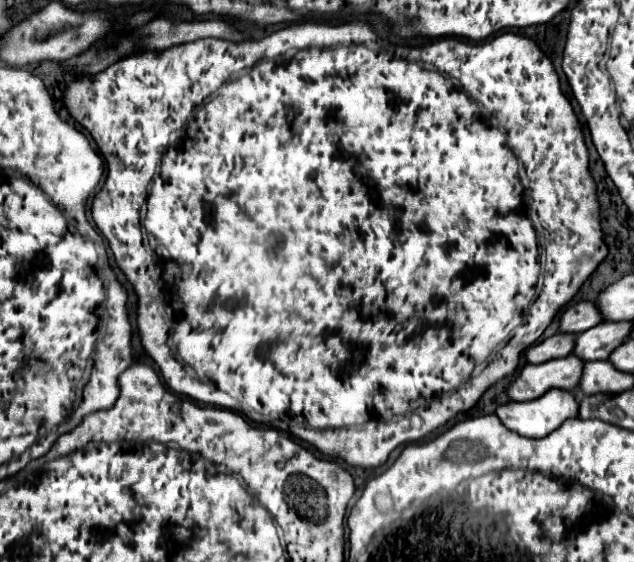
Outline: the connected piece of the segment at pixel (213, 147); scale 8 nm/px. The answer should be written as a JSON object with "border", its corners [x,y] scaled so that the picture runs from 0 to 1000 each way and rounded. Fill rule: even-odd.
{"border":[[[486,39],[486,43],[461,43],[461,46],[454,46],[454,50],[445,50],[445,53],[438,53],[438,57],[432,57],[432,60],[426,60],[426,64],[420,64],[420,68],[413,68],[413,71],[407,71],[407,75],[379,75],[379,78],[369,78],[369,75],[360,75],[360,71],[344,71],[344,68],[325,68],[325,71],[309,71],[309,75],[297,75],[297,78],[284,78],[284,82],[274,82],[274,85],[268,85],[268,89],[262,89],[262,93],[256,93],[256,96],[243,96],[243,93],[230,93],[230,96],[218,96],[218,100],[202,100],[202,103],[196,103],[196,107],[189,107],[189,110],[183,110],[183,114],[177,114],[177,117],[170,117],[170,121],[167,121],[167,125],[164,125],[164,128],[158,128],[158,132],[151,132],[151,135],[148,135],[148,139],[136,139],[136,142],[120,142],[120,146],[114,146],[114,149],[107,149],[107,153],[104,153],[104,157],[101,157],[101,189],[104,189],[104,196],[107,196],[107,203],[110,203],[110,206],[114,206],[114,210],[117,210],[117,214],[120,214],[120,217],[126,217],[126,221],[129,221],[129,224],[132,224],[132,228],[136,228],[136,231],[139,231],[139,235],[142,235],[142,242],[145,242],[145,246],[148,246],[148,253],[151,253],[151,260],[155,260],[155,267],[158,267],[158,270],[161,270],[161,278],[164,278],[164,285],[167,285],[167,292],[170,292],[170,313],[167,313],[167,324],[164,324],[164,331],[161,331],[161,338],[158,338],[158,342],[155,342],[155,345],[151,345],[151,349],[148,349],[148,356],[145,356],[145,370],[142,370],[142,377],[145,377],[145,391],[148,391],[148,399],[151,399],[151,402],[155,402],[155,409],[158,409],[158,413],[161,413],[161,420],[164,420],[164,423],[167,423],[167,427],[170,427],[170,434],[174,434],[174,441],[177,441],[177,448],[180,448],[180,459],[183,459],[183,470],[186,470],[186,477],[189,477],[189,480],[192,480],[192,484],[196,484],[196,491],[199,491],[199,498],[202,498],[202,502],[205,502],[205,505],[208,505],[208,512],[211,512],[211,520],[215,520],[215,527],[218,527],[218,566],[215,566],[215,573],[218,573],[218,594],[221,594],[221,605],[224,605],[224,616],[227,616],[227,623],[230,623],[230,626],[233,626],[233,630],[237,630],[237,633],[240,633],[240,637],[243,637],[243,644],[246,644],[246,648],[249,648],[249,655],[252,655],[252,662],[256,662],[256,669],[259,669],[259,676],[262,676],[262,683],[265,683],[265,687],[268,687],[268,694],[274,694],[274,698],[278,698],[278,699],[281,699],[281,701],[287,701],[287,703],[292,703],[292,705],[293,705],[293,706],[297,706],[297,708],[303,708],[303,712],[312,712],[312,715],[319,715],[319,719],[338,719],[338,722],[344,722],[344,726],[360,726],[360,719],[363,719],[363,730],[372,730],[372,733],[379,733],[379,737],[385,737],[385,740],[388,740],[388,744],[394,744],[394,740],[391,740],[391,737],[388,737],[388,726],[394,726],[394,730],[401,730],[401,733],[407,733],[407,737],[413,737],[413,740],[416,740],[416,747],[423,747],[423,751],[426,751],[426,754],[429,754],[429,758],[435,758],[435,762],[438,762],[438,765],[445,765],[445,769],[454,769],[454,772],[461,772],[461,776],[464,776],[464,778],[465,778],[465,779],[468,779],[468,781],[470,781],[470,783],[473,783],[473,785],[476,785],[476,786],[478,786],[478,788],[483,788],[483,790],[486,790],[486,792],[489,792],[489,794],[491,794],[491,795],[494,795],[494,797],[495,797],[495,799],[498,799],[498,801],[502,801],[502,804],[503,804],[503,806],[505,806],[505,808],[508,808],[508,810],[509,810],[509,811],[513,811],[513,813],[519,813],[519,815],[527,815],[527,817],[533,817],[533,819],[539,819],[539,822],[541,822],[541,824],[543,824],[543,826],[546,826],[546,827],[547,827],[547,829],[552,829],[552,831],[568,831],[568,833],[596,833],[596,829],[603,829],[603,826],[606,826],[606,822],[609,822],[609,819],[612,819],[612,811],[615,811],[615,804],[618,804],[618,801],[621,801],[621,797],[628,797],[628,794],[631,794],[631,790],[644,790],[644,786],[656,786],[656,783],[666,783],[666,779],[669,779],[669,776],[678,776],[678,772],[681,772],[681,769],[685,769],[685,765],[691,765],[691,762],[694,762],[694,758],[700,758],[700,754],[703,754],[703,751],[707,751],[707,747],[713,747],[713,744],[716,744],[716,740],[719,740],[719,737],[724,737],[724,735],[726,735],[726,733],[737,733],[737,731],[740,731],[740,730],[741,730],[741,728],[744,728],[744,726],[746,726],[746,724],[748,724],[748,722],[751,722],[751,719],[754,719],[754,712],[757,712],[757,708],[760,708],[760,701],[763,701],[763,698],[767,698],[767,694],[770,694],[770,690],[773,690],[773,687],[776,687],[776,683],[782,683],[782,680],[789,680],[789,676],[792,676],[792,673],[801,673],[801,669],[811,669],[811,665],[814,665],[814,655],[817,655],[817,648],[820,648],[820,633],[823,633],[823,626],[826,626],[826,623],[830,623],[830,619],[836,619],[836,616],[839,616],[839,612],[842,612],[842,609],[845,609],[845,605],[849,605],[849,601],[852,601],[852,598],[855,598],[855,594],[858,594],[858,587],[861,587],[861,584],[864,584],[864,580],[868,580],[868,577],[871,577],[871,569],[874,569],[874,562],[877,562],[877,559],[880,559],[880,552],[883,552],[883,548],[886,548],[886,544],[890,544],[890,541],[896,541],[896,537],[899,537],[899,534],[902,534],[902,530],[905,530],[905,527],[909,527],[909,520],[912,520],[912,516],[915,516],[915,509],[918,509],[918,505],[921,505],[921,502],[924,502],[924,498],[927,498],[927,491],[931,491],[931,488],[934,488],[934,484],[937,484],[937,480],[940,480],[940,477],[943,477],[943,470],[946,470],[946,466],[950,466],[950,463],[953,463],[953,459],[956,459],[956,456],[959,456],[959,438],[956,438],[956,431],[953,431],[953,416],[950,416],[950,402],[946,402],[946,359],[943,359],[943,349],[940,349],[940,327],[937,327],[937,317],[934,317],[934,310],[931,310],[931,302],[929,302],[929,270],[927,270],[927,263],[924,263],[924,256],[921,256],[921,238],[918,238],[918,224],[915,224],[915,217],[912,217],[912,210],[909,210],[909,203],[905,203],[905,196],[902,196],[902,189],[899,189],[899,181],[896,181],[896,178],[893,178],[893,174],[890,174],[890,167],[886,167],[886,164],[883,164],[883,146],[880,146],[880,132],[877,132],[877,125],[874,125],[874,117],[871,117],[871,107],[868,107],[868,103],[864,103],[864,100],[861,100],[861,96],[858,96],[858,93],[855,93],[855,89],[852,89],[852,85],[849,85],[849,82],[845,82],[845,78],[842,78],[842,75],[839,75],[839,71],[833,71],[833,68],[823,68],[823,64],[817,64],[817,60],[804,60],[804,57],[801,57],[801,60],[789,60],[789,64],[782,64],[782,68],[776,68],[776,71],[767,71],[767,75],[738,75],[738,71],[719,71],[719,68],[697,68],[697,71],[688,71],[688,75],[681,75],[681,78],[675,78],[675,82],[625,82],[625,78],[621,78],[621,75],[606,75],[606,71],[603,71],[603,68],[599,68],[599,64],[593,64],[593,57],[590,57],[590,53],[587,53],[587,46],[584,46],[584,43],[580,43],[580,39],[546,39],[546,43],[536,43],[536,46],[521,46],[521,43],[492,43],[492,39]],[[259,270],[274,270],[274,281],[265,281],[265,278],[262,278],[262,285],[259,285]],[[227,359],[233,359],[233,377],[230,377],[230,388],[227,388],[227,406],[230,406],[230,427],[227,427],[227,423],[224,423],[224,409],[221,409],[221,370],[224,370],[224,363],[227,363]],[[852,438],[855,438],[855,440],[856,440],[856,447],[858,447],[858,454],[861,454],[861,457],[860,457],[860,466],[858,466],[858,505],[855,505],[855,518],[853,518],[853,520],[852,520],[852,527],[849,527],[849,530],[845,530],[845,534],[842,534],[842,527],[845,527],[845,502],[849,502],[849,491],[852,491],[852,484],[855,484],[855,470],[852,470],[852,445],[855,445],[855,441],[852,441]],[[240,448],[246,448],[246,484],[240,484]],[[240,502],[246,502],[246,509],[249,509],[249,516],[246,516],[246,530],[240,530]],[[678,537],[691,537],[691,541],[694,541],[694,544],[697,544],[697,548],[700,548],[700,555],[697,555],[697,548],[691,548],[691,552],[678,552],[678,548],[675,548],[675,544],[678,544]],[[249,541],[256,541],[256,544],[262,544],[262,555],[268,555],[268,566],[271,566],[271,619],[268,619],[268,612],[265,612],[265,594],[268,594],[268,587],[265,587],[265,584],[262,584],[262,573],[259,573],[259,552],[252,552],[252,548],[249,548]],[[773,630],[776,630],[776,633],[782,633],[782,641],[776,641],[776,648],[770,648],[770,651],[767,651],[767,644],[770,644],[770,637],[773,637]],[[574,754],[587,754],[587,758],[590,758],[590,762],[587,762],[587,765],[565,765],[565,762],[568,762],[568,758],[574,758]]]}

